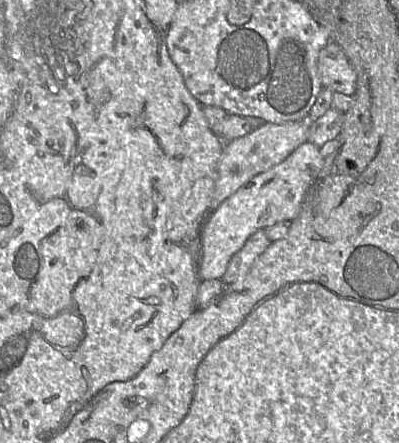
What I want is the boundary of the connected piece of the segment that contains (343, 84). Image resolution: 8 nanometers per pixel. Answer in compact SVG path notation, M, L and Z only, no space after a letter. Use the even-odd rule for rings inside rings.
M329 42L319 53L318 73L323 87L345 95L354 95L357 76L345 53L334 42Z

